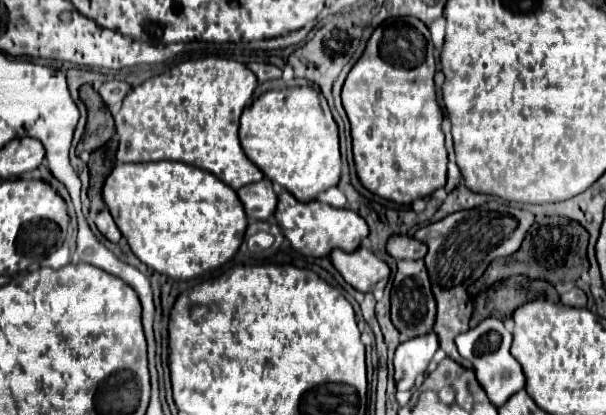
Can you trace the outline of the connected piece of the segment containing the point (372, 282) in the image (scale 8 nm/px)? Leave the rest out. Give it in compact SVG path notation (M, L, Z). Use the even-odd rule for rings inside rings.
M358 248L352 254L334 250L330 258L336 270L342 274L342 278L360 292L374 292L376 288L384 290L388 284L388 264L366 248Z

